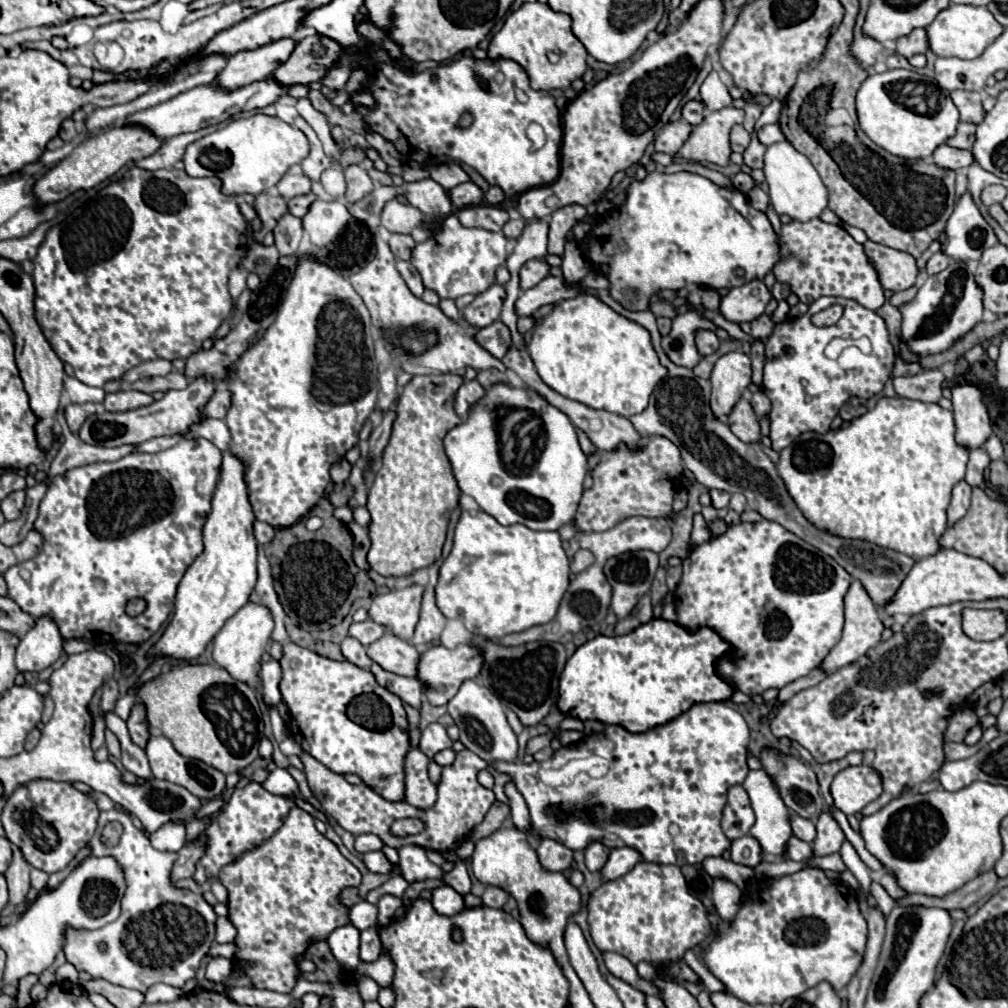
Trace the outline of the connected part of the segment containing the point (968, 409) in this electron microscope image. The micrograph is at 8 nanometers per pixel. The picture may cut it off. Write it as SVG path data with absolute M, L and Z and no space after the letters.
M974 385L952 387L952 413L956 425L956 443L966 449L976 449L992 435L988 409L982 391Z

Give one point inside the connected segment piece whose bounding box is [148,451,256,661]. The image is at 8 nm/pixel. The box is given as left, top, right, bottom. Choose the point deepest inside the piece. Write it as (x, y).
(219, 582)

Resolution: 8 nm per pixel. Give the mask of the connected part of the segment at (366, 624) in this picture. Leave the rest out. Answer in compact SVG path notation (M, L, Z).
M366 619L362 623L352 623L350 629L348 629L348 635L358 639L362 645L370 645L372 641L376 641L376 639L380 639L384 635L384 627L376 625L370 619Z

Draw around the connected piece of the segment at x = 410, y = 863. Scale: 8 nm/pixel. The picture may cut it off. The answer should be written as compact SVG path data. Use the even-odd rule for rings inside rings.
M404 845L398 849L400 853L400 869L402 869L402 877L408 883L416 883L416 881L424 881L424 879L440 879L444 875L444 871L430 863L424 849L418 845Z

